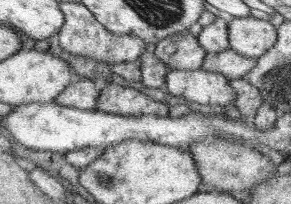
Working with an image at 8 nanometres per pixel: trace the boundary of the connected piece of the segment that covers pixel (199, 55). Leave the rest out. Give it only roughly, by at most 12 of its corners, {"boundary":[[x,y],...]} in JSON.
{"boundary":[[186,31],[160,40],[153,55],[172,70],[194,71],[207,53]]}

